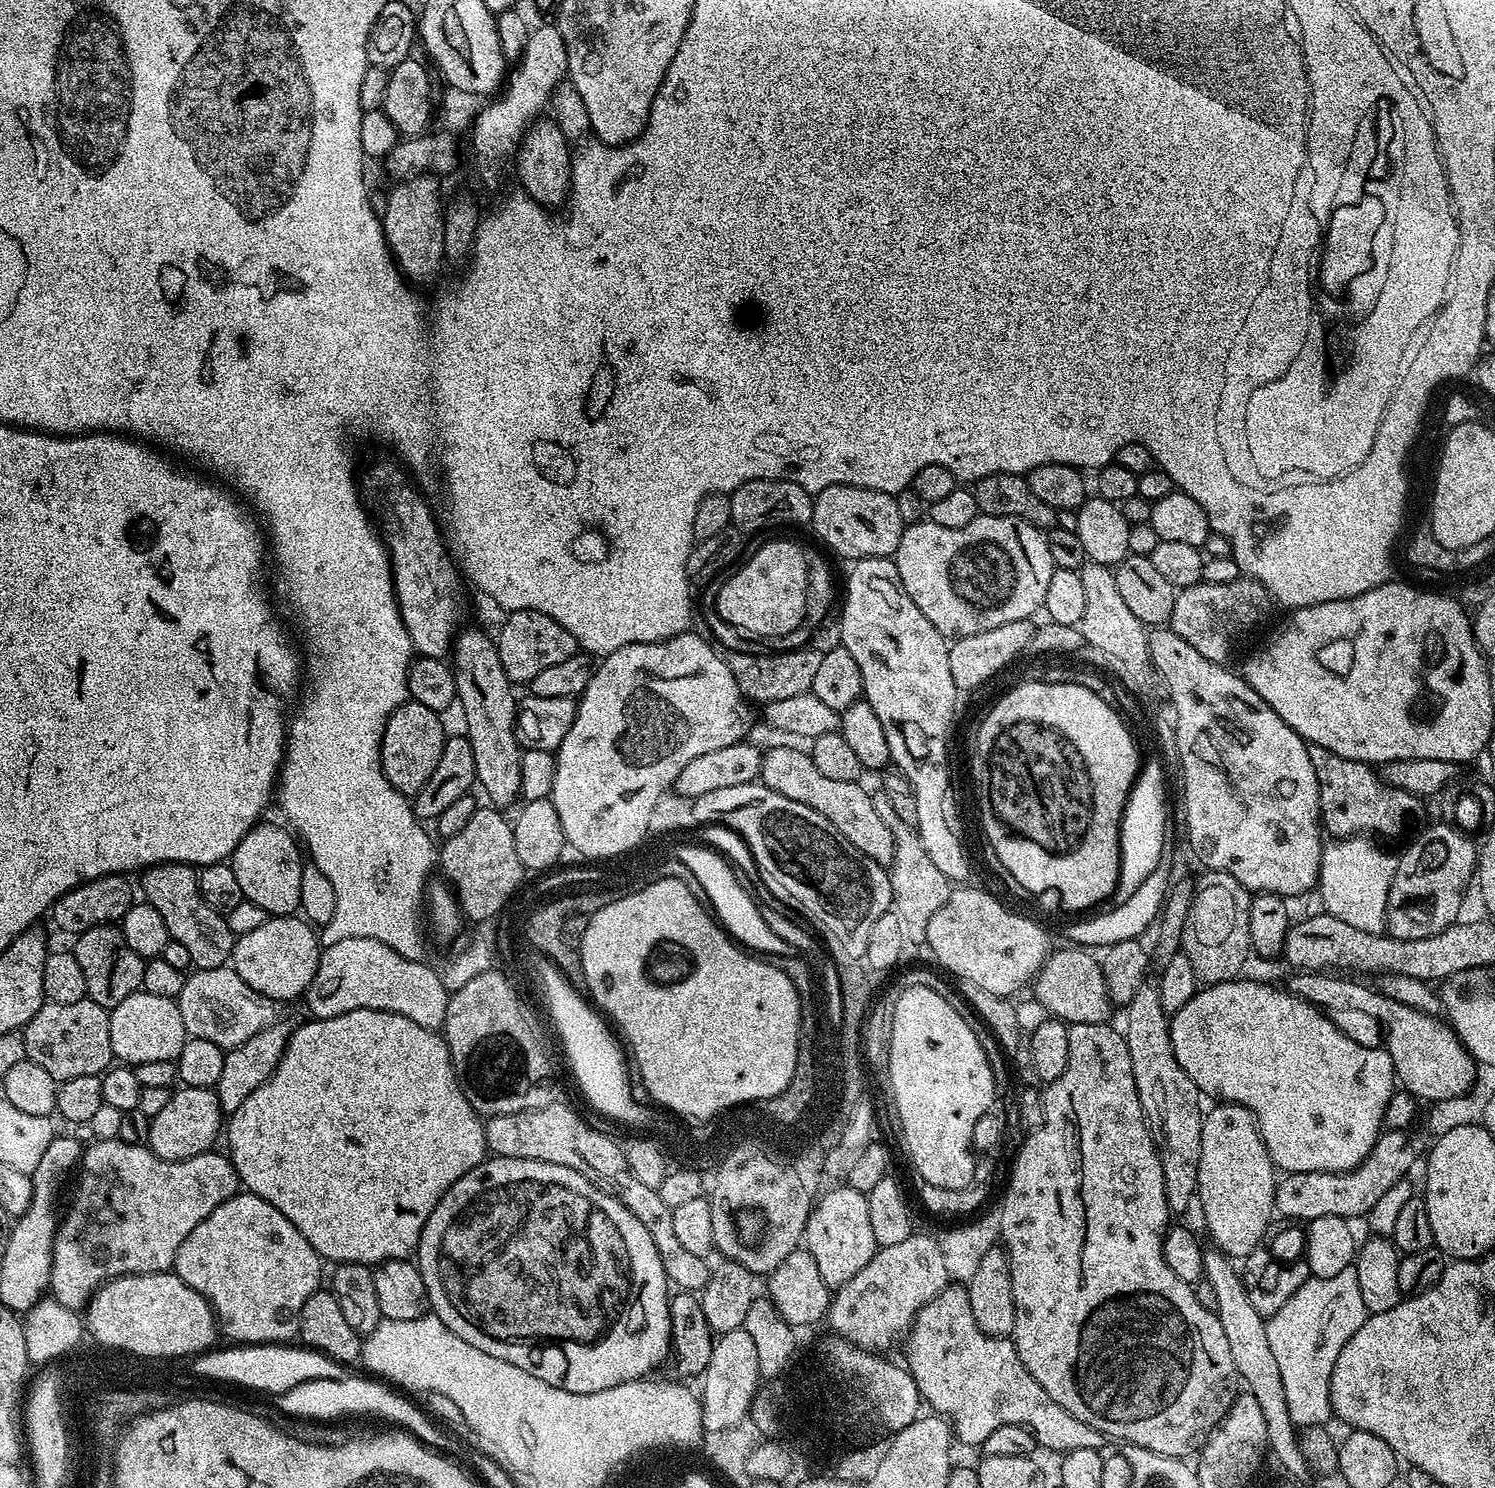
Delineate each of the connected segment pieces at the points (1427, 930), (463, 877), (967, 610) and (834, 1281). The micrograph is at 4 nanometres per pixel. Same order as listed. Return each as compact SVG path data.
M1432 824L1404 853L1397 859L1396 877L1390 886L1388 905L1385 910L1387 935L1403 940L1430 938L1430 934L1438 934L1446 930L1449 924L1457 923L1460 903L1464 900L1464 891L1468 883L1473 883L1474 873L1478 868L1478 844L1472 841L1467 831L1448 824Z
M495 806L487 807L477 807L474 818L466 822L466 827L447 837L438 848L439 871L444 871L443 879L455 892L461 912L479 917L488 916L497 908L507 909L510 904L508 899L519 890L526 875L518 850L514 850L509 817L507 820L505 813Z
M977 514L974 522L951 528L938 526L927 518L918 524L909 524L898 542L895 554L896 569L902 578L906 594L930 618L930 622L945 638L959 638L1006 626L1006 622L1032 620L1035 612L1043 609L1046 589L1054 571L1052 548L1041 529L1025 520L1009 516Z
M847 1186L830 1189L821 1200L817 1199L813 1203L812 1212L808 1215L804 1227L802 1244L814 1258L814 1263L822 1273L822 1282L826 1282L829 1289L835 1290L850 1282L850 1278L854 1278L854 1274L858 1274L858 1270L862 1270L862 1266L866 1266L866 1262L874 1258L878 1247L874 1242L874 1230L870 1227L870 1206L867 1195Z

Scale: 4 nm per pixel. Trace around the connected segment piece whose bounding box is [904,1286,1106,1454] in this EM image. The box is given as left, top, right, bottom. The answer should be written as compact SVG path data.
M967 1287L943 1288L929 1304L922 1306L907 1333L907 1340L906 1367L918 1386L921 1401L951 1424L959 1443L961 1440L964 1444L983 1446L998 1426L1013 1424L1031 1430L1037 1445L1055 1454L1105 1447L1106 1438L1094 1430L1094 1426L1078 1422L1070 1410L1062 1410L1062 1406L1034 1382L1034 1374L1022 1366L1022 1358L1018 1358L1011 1339L988 1336L980 1329L970 1310Z

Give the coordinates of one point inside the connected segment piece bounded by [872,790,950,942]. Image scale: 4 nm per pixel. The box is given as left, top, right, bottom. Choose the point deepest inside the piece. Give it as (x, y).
(919, 889)

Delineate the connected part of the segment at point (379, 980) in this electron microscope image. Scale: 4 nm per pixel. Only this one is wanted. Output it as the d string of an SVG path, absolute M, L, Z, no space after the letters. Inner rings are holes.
M342 938L342 942L321 947L318 970L304 991L302 1003L308 1007L307 1015L318 1020L338 1018L338 1014L350 1014L350 1010L386 1010L402 1014L402 1018L410 1018L410 1022L418 1022L420 1026L435 1031L444 1025L450 992L437 969L435 972L427 964L424 960L402 958L398 950L390 950L390 946L378 942L378 938Z

